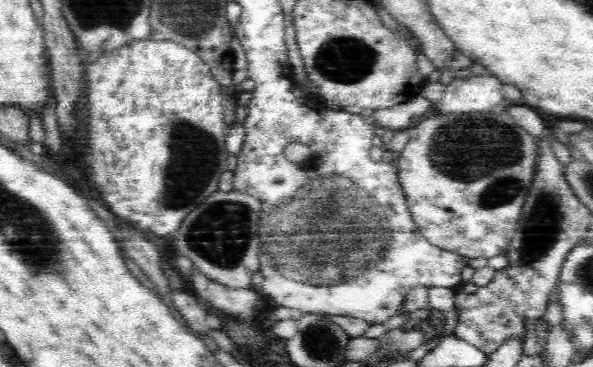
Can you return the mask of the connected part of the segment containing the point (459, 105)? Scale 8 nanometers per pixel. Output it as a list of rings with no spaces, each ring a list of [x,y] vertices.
[[[473,76],[469,80],[453,80],[435,108],[439,114],[485,112],[501,102],[503,84],[493,76]]]

